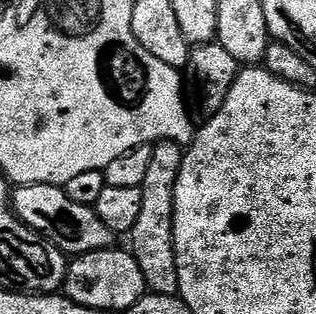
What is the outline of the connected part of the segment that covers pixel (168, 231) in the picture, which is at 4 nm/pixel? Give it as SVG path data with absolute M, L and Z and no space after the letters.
M160 141L153 146L152 163L148 166L148 175L144 175L141 188L140 216L136 218L136 227L132 227L128 235L129 252L134 254L136 263L140 263L147 290L160 297L173 297L178 293L178 268L174 250L174 196L183 152L183 146L177 141Z

